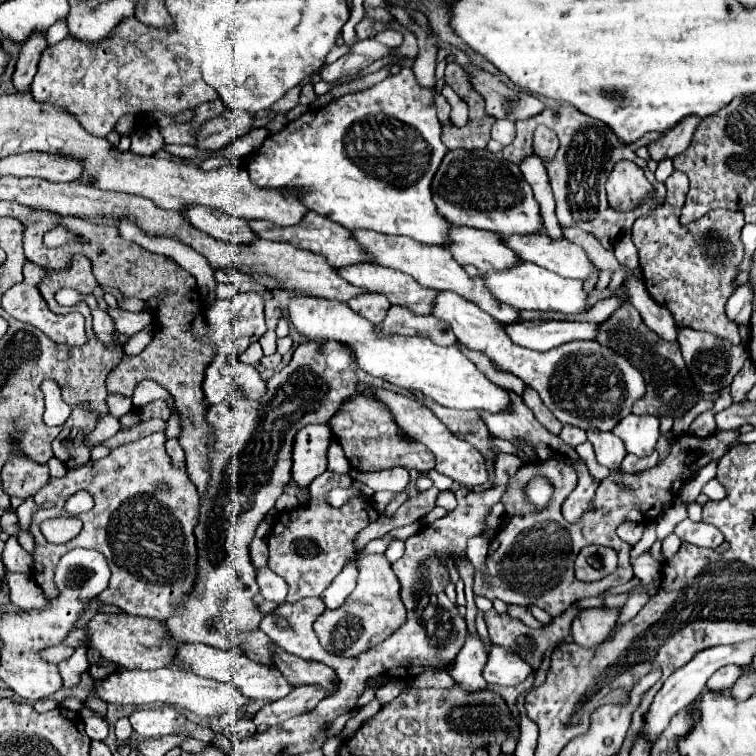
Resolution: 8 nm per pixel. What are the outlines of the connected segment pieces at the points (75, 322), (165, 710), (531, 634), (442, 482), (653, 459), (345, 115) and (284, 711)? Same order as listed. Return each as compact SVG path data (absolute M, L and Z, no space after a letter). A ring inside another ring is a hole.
M27 262L23 272L25 272L25 280L3 294L3 310L7 314L11 314L15 320L21 320L25 324L39 328L41 332L45 332L55 342L61 342L61 344L67 344L67 346L83 346L87 342L83 315L78 312L62 316L53 313L47 308L45 300L39 296L39 288L37 288L39 280L43 280L43 276L45 276L45 270L37 264L33 264L33 262Z
M171 706L135 710L129 716L133 730L143 738L161 738L167 734L187 734L196 740L212 742L216 733L207 726L199 726L191 722L185 714L177 712Z
M573 604L567 612L563 612L563 614L557 616L557 618L553 618L553 624L549 624L549 626L541 628L541 630L529 628L529 626L525 626L521 620L515 620L515 618L511 618L511 616L507 616L507 614L499 616L495 610L485 612L483 618L485 618L485 624L487 624L487 628L489 628L489 636L491 636L491 642L493 642L493 644L505 646L509 652L515 652L519 658L527 660L527 662L537 670L537 668L541 666L541 660L543 660L545 650L547 650L549 646L557 646L557 644L571 632L571 622L573 622L573 618L577 616L577 612L579 612L579 608Z
M431 470L431 472L427 472L425 476L429 476L433 482L435 482L435 488L437 490L459 490L459 484L457 482L453 482L451 478L447 478L447 476L443 476L443 474L439 474L439 472L435 472L435 470Z
M653 452L651 456L645 456L645 458L637 458L637 456L627 456L627 460L623 460L621 468L625 474L639 474L639 472L645 472L647 468L653 468L657 464L657 452Z
M401 68L399 74L385 78L369 90L347 94L321 110L305 112L281 132L271 134L263 146L243 162L253 184L259 184L261 188L299 188L309 210L315 210L349 230L409 236L425 246L445 248L451 244L451 224L437 212L431 198L431 180L445 154L447 148L441 142L441 124L435 114L431 92L419 88L409 68Z
M299 686L289 696L263 706L255 716L255 724L281 724L289 718L311 712L323 698L327 698L327 692L323 688Z

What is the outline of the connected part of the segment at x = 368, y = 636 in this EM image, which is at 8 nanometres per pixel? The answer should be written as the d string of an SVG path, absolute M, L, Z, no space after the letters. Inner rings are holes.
M367 554L357 560L357 586L337 610L325 610L317 622L315 632L323 648L339 656L359 656L369 648L381 644L405 622L405 606L401 602L399 578L391 570L391 562L383 554Z

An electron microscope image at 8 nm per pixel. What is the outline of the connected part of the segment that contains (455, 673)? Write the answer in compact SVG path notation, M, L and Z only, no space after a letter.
M469 634L455 664L451 664L451 668L447 668L447 672L465 692L469 692L469 694L481 692L481 690L489 688L489 684L483 678L485 662L487 662L487 654L483 650L481 638Z

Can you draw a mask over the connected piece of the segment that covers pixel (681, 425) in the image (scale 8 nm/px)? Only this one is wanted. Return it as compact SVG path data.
M701 400L701 402L699 402L697 406L693 406L689 412L686 412L683 414L683 416L676 418L673 423L674 435L679 437L683 434L686 434L693 420L695 420L699 414L707 412L711 406L713 406L711 402L707 402L707 400Z

